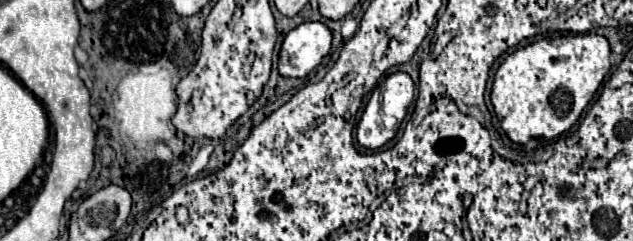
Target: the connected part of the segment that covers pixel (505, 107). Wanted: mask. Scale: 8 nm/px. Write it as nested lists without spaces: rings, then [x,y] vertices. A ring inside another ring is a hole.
[[[556,34],[552,38],[542,38],[526,48],[512,52],[498,68],[492,86],[492,106],[500,120],[502,130],[514,144],[526,144],[530,138],[558,138],[568,132],[584,112],[584,108],[594,98],[598,86],[610,72],[610,46],[604,36],[598,34]]]

